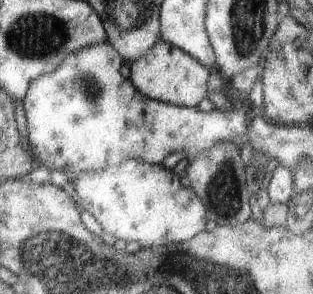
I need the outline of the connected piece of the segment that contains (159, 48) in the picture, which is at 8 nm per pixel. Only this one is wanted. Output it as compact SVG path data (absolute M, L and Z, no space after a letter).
M159 39L137 61L133 62L128 75L129 83L143 97L184 108L196 108L206 97L206 81L211 70L194 60L190 55Z

